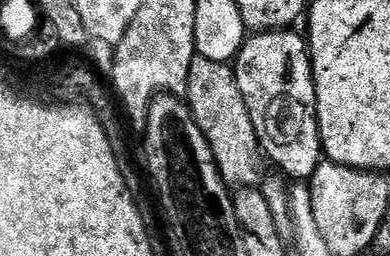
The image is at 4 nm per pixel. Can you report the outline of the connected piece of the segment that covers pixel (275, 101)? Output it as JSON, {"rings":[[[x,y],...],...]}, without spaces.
{"rings":[[[271,30],[247,35],[232,67],[240,86],[244,106],[252,118],[258,143],[265,155],[278,163],[277,171],[294,182],[306,182],[323,159],[322,139],[318,129],[318,103],[314,85],[314,67],[310,65],[310,49],[305,35],[298,30]]]}

